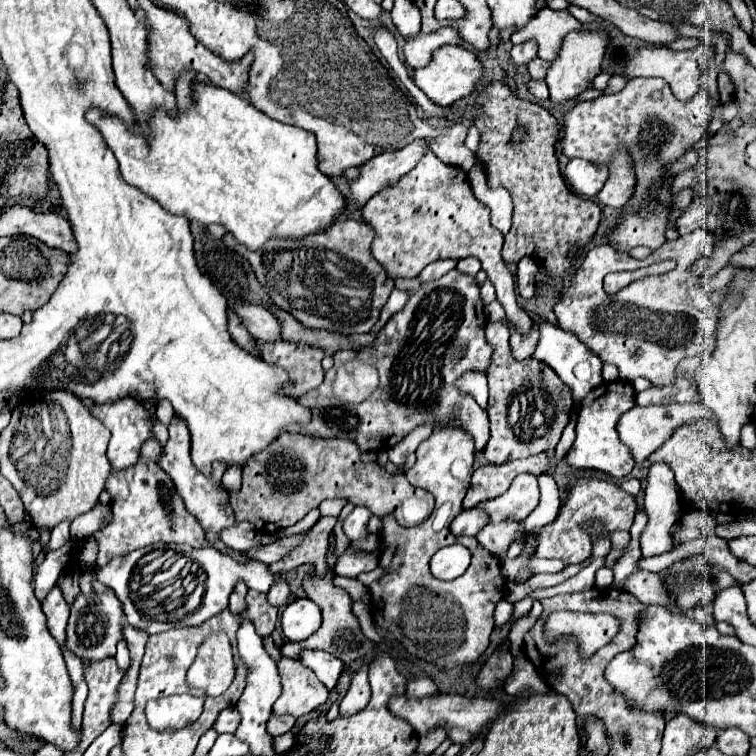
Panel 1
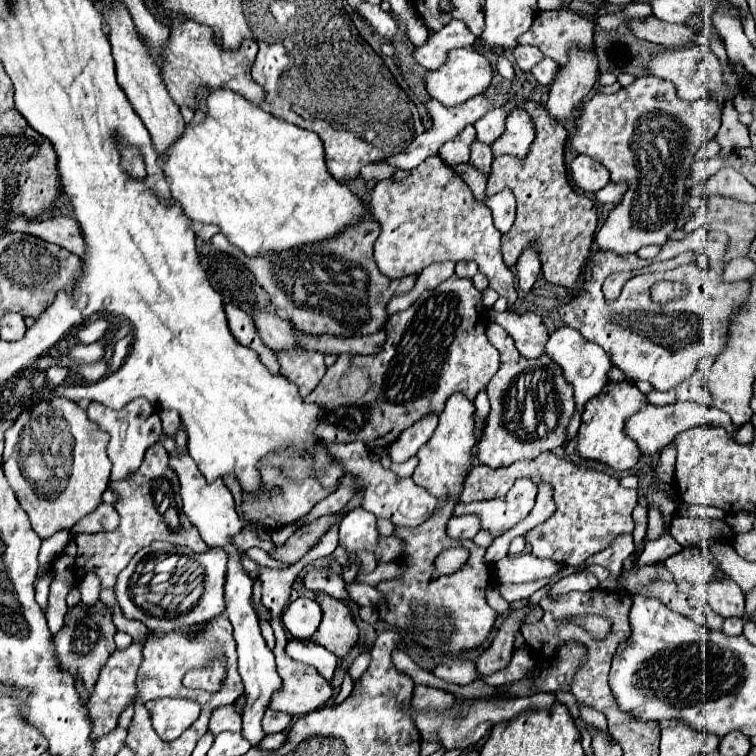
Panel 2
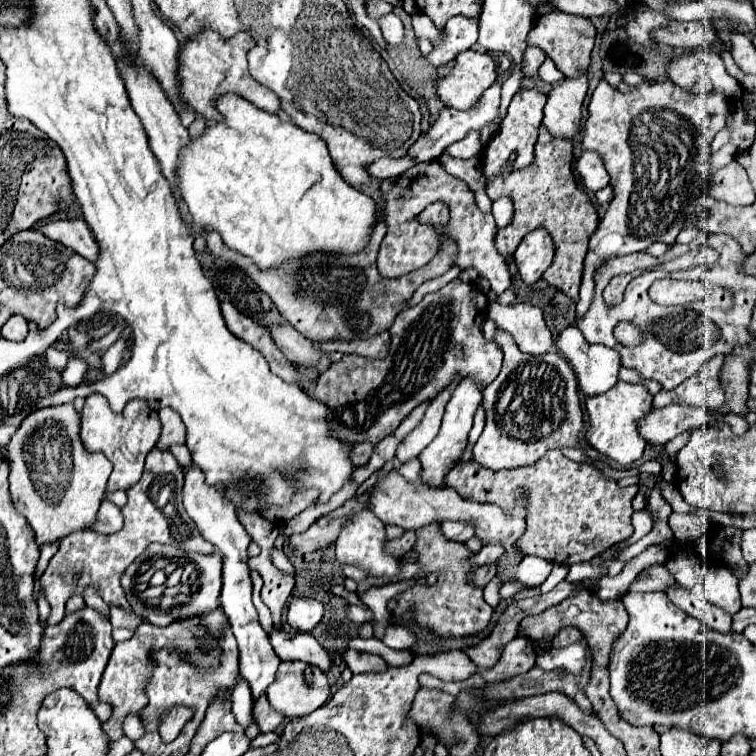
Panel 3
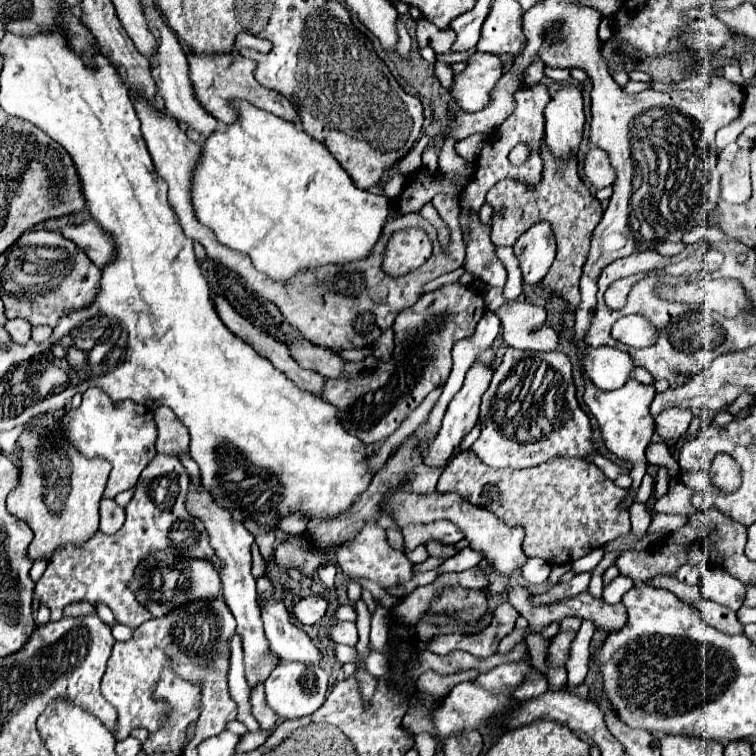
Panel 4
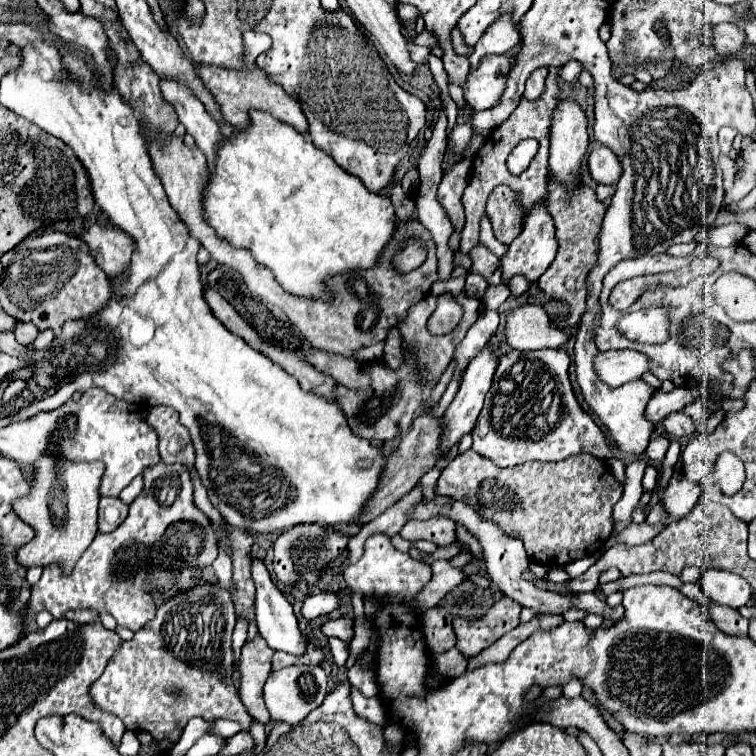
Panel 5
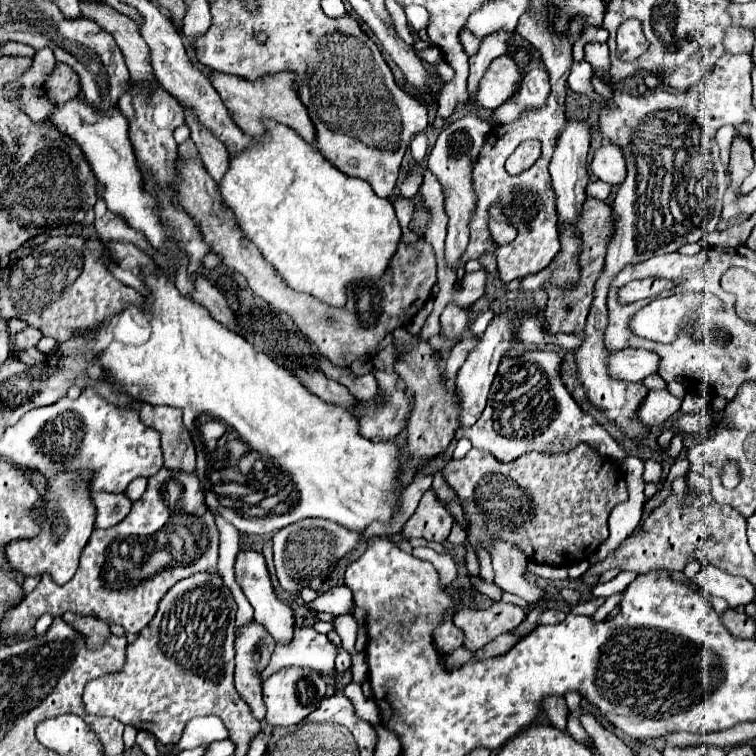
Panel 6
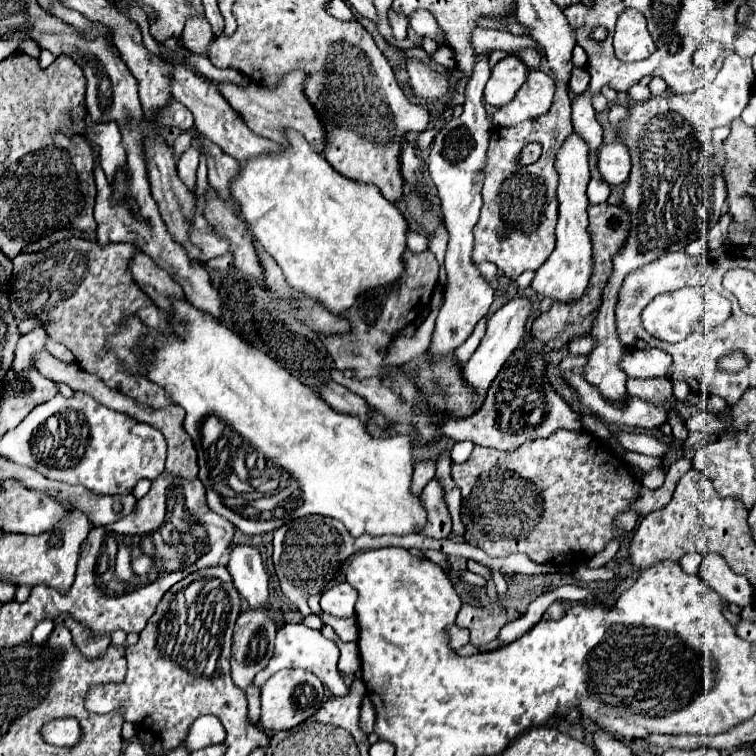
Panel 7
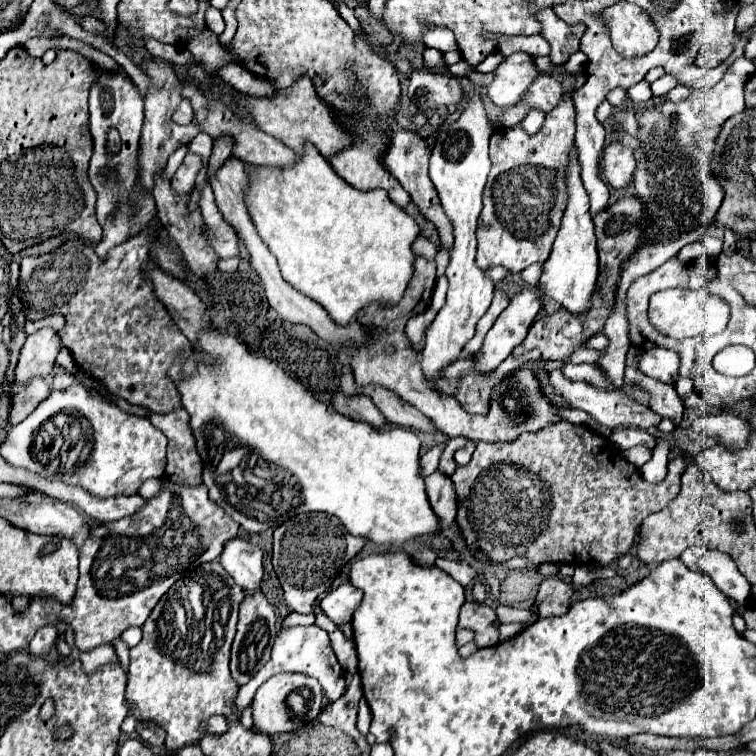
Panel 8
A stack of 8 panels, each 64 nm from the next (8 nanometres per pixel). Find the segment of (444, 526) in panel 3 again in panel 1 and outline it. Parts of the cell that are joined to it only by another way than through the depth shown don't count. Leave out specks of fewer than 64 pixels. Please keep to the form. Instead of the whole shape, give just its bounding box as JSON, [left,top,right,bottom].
[450,508,488,536]

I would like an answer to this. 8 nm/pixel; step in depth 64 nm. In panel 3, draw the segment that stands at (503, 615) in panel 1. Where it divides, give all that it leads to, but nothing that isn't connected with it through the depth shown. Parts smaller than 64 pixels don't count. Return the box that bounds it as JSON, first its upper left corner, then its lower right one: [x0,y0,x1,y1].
[483,577,502,608]

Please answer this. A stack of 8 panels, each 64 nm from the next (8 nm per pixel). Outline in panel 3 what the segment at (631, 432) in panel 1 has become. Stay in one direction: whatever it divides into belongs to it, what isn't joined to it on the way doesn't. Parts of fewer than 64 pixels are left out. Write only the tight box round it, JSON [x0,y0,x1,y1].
[640,404,749,446]

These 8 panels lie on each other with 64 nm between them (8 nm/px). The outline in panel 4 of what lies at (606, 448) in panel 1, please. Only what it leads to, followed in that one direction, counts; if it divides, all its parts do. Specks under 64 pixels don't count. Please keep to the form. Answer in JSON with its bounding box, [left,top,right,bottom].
[582,368,656,462]

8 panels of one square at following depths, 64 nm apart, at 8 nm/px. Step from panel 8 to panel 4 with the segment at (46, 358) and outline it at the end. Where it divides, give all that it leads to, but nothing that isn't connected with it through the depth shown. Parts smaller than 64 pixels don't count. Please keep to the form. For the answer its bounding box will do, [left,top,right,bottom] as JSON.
[6,318,32,344]

